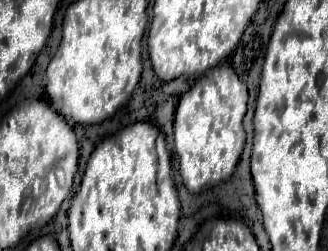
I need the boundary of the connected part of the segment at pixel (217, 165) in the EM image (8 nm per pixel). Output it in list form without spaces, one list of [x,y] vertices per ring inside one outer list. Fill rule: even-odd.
[[[228,62],[200,76],[192,88],[178,98],[174,114],[174,150],[180,162],[182,182],[190,192],[200,192],[232,176],[246,138],[242,128],[246,102],[248,88],[240,84],[240,78],[232,72]]]

